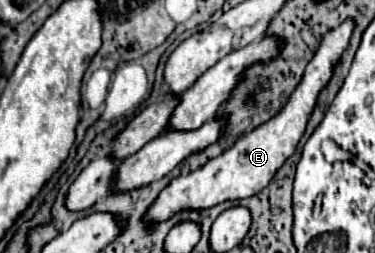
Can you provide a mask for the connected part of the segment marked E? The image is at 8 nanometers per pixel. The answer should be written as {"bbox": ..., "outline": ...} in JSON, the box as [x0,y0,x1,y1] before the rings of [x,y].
{"bbox":[145,18,355,222],"outline":[[[347,18],[337,28],[329,30],[323,36],[315,56],[307,64],[299,86],[291,94],[289,102],[279,110],[279,114],[273,116],[271,120],[267,120],[265,124],[253,128],[251,132],[243,134],[229,150],[225,150],[217,158],[209,160],[205,166],[197,168],[195,172],[181,174],[179,178],[175,178],[159,194],[157,202],[153,202],[145,220],[159,222],[159,220],[167,220],[169,216],[173,216],[173,212],[181,212],[181,210],[189,210],[189,208],[193,208],[193,210],[211,208],[225,200],[239,200],[239,198],[259,194],[269,184],[269,180],[275,176],[275,172],[283,166],[283,162],[295,152],[295,148],[305,132],[305,126],[309,122],[309,116],[317,104],[317,96],[331,80],[333,68],[339,64],[341,54],[349,46],[349,38],[351,38],[353,30],[355,30],[355,22],[351,18]]]}

